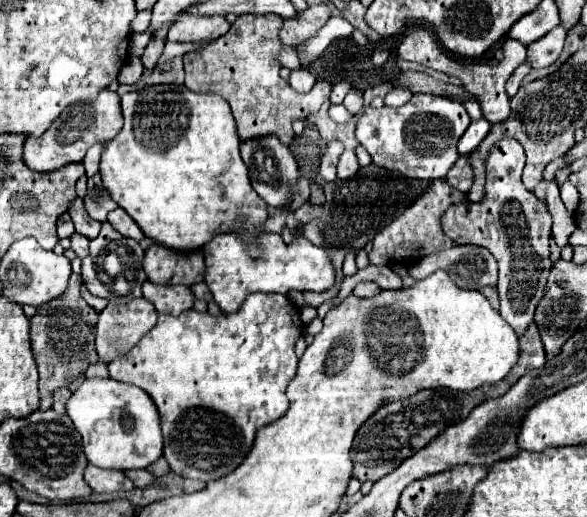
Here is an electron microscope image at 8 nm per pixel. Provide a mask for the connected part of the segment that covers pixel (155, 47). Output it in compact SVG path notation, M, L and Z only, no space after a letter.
M156 37L148 43L148 47L146 47L144 55L142 55L144 67L154 67L156 65L156 61L160 59L160 55L164 51L164 45L166 45L166 39L156 39Z

